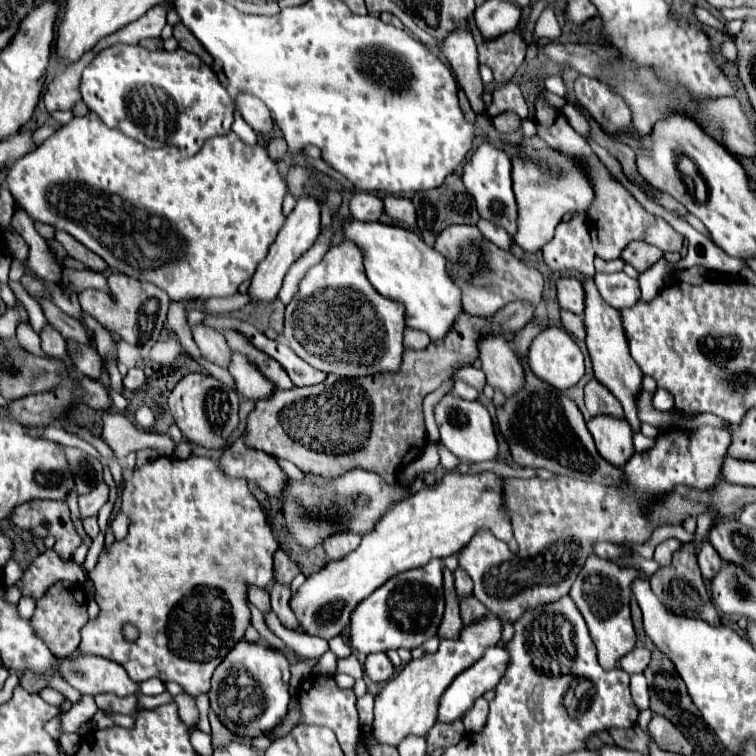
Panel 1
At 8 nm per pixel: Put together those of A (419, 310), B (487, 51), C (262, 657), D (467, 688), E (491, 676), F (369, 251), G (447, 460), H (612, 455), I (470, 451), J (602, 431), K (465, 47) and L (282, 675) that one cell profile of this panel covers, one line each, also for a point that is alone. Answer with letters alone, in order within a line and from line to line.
A F
B
C L
D E
G
H J
I
K

